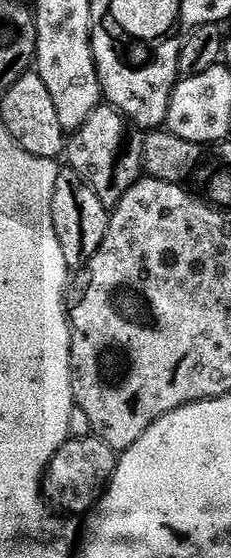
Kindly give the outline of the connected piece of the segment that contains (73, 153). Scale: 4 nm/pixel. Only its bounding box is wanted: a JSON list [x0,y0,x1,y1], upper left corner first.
[64,103,142,207]

